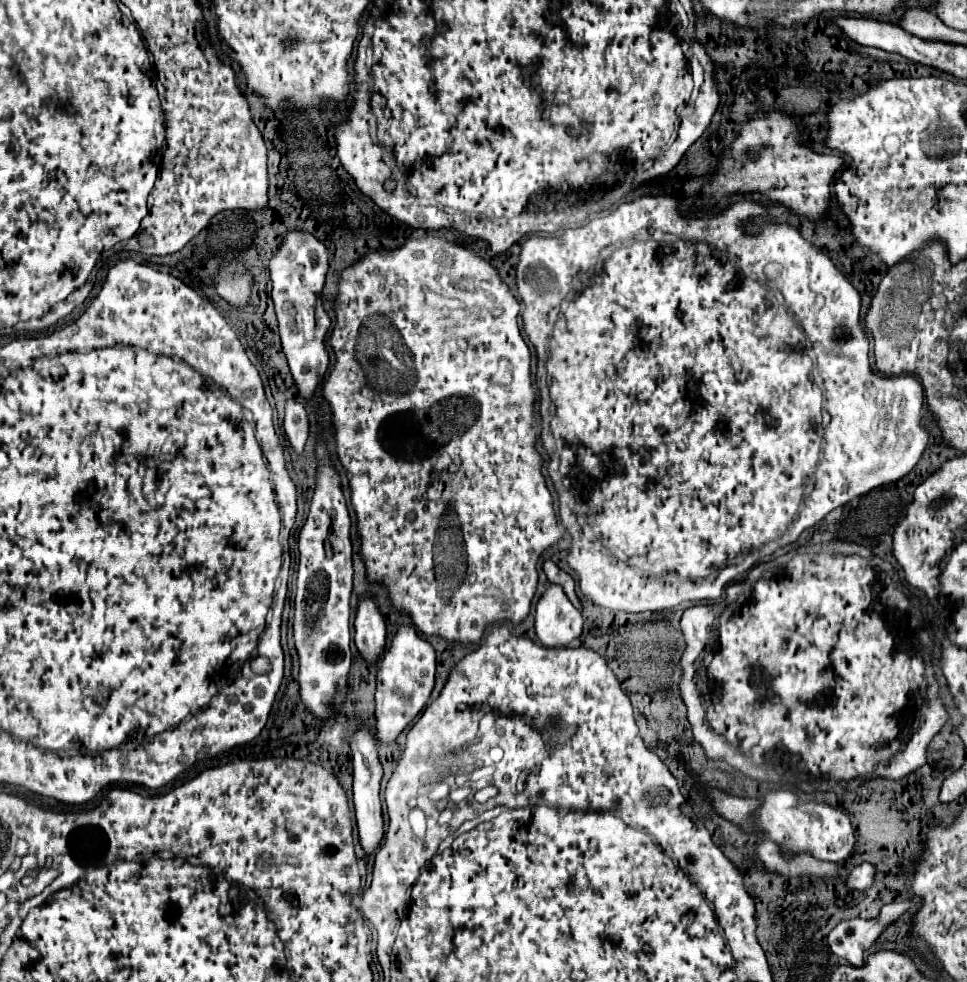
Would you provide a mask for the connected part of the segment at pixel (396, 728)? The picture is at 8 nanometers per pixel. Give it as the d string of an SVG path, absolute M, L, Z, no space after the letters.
M400 628L394 636L390 648L386 648L380 660L378 688L376 688L376 740L382 744L392 744L398 734L418 716L418 712L428 702L434 688L436 654L434 648L422 640L414 628Z

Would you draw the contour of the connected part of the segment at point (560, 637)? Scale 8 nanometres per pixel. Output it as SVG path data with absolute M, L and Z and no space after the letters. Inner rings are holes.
M552 584L536 604L536 636L544 646L560 648L582 634L582 612L572 606L564 590Z

